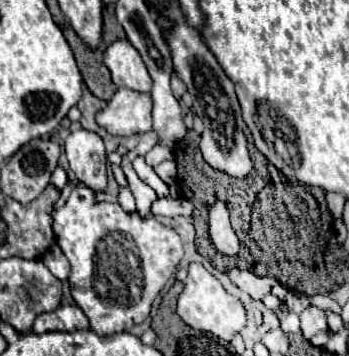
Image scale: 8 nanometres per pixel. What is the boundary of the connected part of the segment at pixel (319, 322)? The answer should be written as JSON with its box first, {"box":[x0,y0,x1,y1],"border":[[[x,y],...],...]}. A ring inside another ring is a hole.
{"box":[299,306,327,340],"border":[[[309,306],[299,314],[299,318],[301,318],[301,332],[307,340],[311,340],[311,336],[319,332],[327,332],[327,312],[325,310],[317,306]]]}

